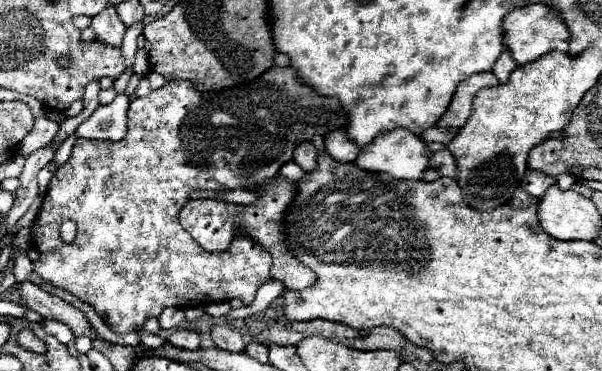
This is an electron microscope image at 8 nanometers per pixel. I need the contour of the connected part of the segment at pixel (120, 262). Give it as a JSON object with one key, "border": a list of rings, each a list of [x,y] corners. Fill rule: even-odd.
{"border":[[[271,67],[265,75],[255,79],[249,85],[233,87],[227,91],[215,91],[215,93],[201,93],[197,91],[189,81],[169,81],[157,91],[151,91],[147,97],[133,99],[129,105],[129,129],[125,135],[125,141],[85,141],[77,139],[71,157],[67,159],[65,165],[61,165],[55,175],[49,181],[49,187],[45,191],[45,199],[41,205],[41,213],[37,221],[33,223],[33,245],[39,251],[39,261],[33,263],[33,271],[41,275],[47,283],[53,287],[61,287],[69,293],[73,293],[77,299],[89,303],[97,313],[109,315],[111,329],[115,333],[131,333],[143,327],[143,323],[149,317],[159,317],[165,307],[195,307],[195,305],[207,305],[207,303],[219,303],[219,301],[229,301],[229,299],[241,299],[245,305],[249,305],[255,299],[257,289],[271,279],[269,269],[271,269],[271,255],[261,249],[259,243],[255,243],[249,237],[235,237],[233,243],[229,245],[227,251],[221,253],[209,253],[201,249],[201,245],[179,225],[179,211],[181,207],[189,201],[189,193],[195,189],[209,189],[209,191],[229,191],[229,189],[249,189],[251,185],[259,185],[261,181],[267,181],[279,173],[279,169],[293,159],[293,149],[301,141],[311,141],[315,135],[325,137],[327,133],[345,127],[347,117],[345,111],[339,103],[337,97],[323,97],[317,91],[313,91],[309,85],[299,81],[297,71],[293,67]],[[65,221],[75,221],[77,223],[77,239],[75,243],[67,245],[59,237],[59,227]]]}

